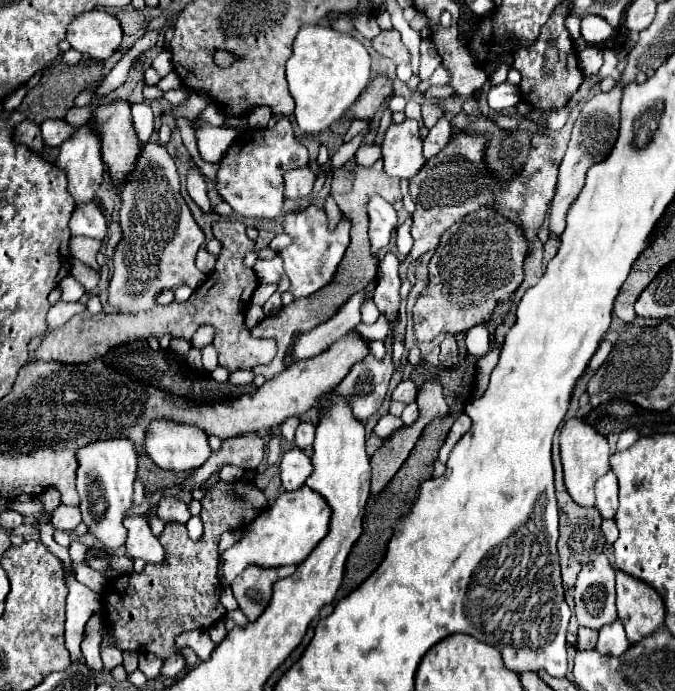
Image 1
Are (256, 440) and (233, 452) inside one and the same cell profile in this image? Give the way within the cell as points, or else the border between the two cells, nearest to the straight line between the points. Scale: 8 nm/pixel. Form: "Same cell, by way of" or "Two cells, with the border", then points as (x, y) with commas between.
Same cell, by way of (244, 452)

